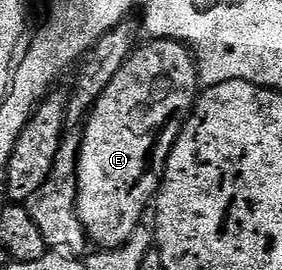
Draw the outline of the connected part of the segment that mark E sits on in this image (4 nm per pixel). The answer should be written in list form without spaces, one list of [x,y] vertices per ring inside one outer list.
[[[148,39],[131,52],[121,70],[96,100],[81,128],[83,141],[77,162],[77,214],[88,241],[96,249],[116,249],[129,242],[130,236],[144,223],[143,211],[152,207],[163,182],[163,171],[171,147],[191,115],[201,92],[195,57],[186,44],[177,40]]]

